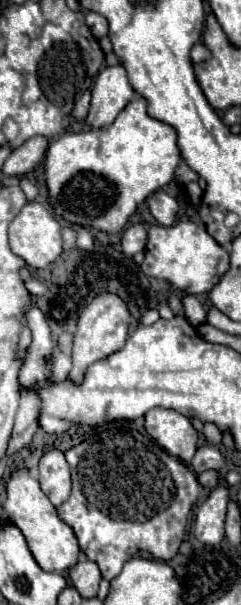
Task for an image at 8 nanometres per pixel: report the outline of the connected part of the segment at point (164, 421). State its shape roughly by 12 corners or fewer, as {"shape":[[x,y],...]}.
{"shape":[[152,408],[145,430],[186,464],[198,432],[174,410]]}

